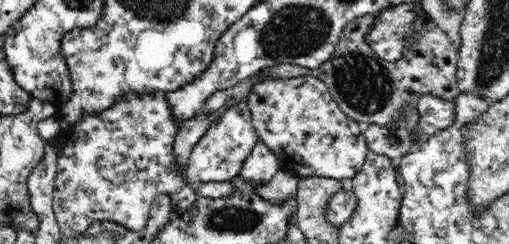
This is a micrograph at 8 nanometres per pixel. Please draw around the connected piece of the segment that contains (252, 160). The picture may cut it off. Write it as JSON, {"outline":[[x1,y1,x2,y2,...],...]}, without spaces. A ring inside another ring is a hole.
{"outline":[[259,141,258,145,255,145,253,151,245,159,238,175,261,185,267,184,270,179,273,179,273,175,279,169,279,162,275,153]]}

